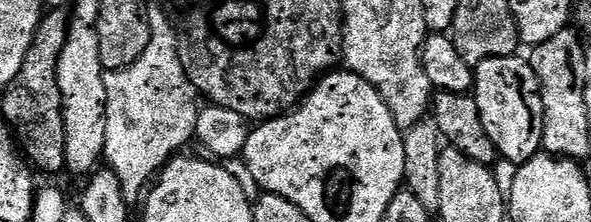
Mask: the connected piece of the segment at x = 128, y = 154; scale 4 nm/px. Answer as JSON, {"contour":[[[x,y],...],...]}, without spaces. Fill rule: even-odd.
{"contour":[[[162,16],[153,25],[148,50],[132,62],[132,66],[121,68],[118,72],[106,72],[106,150],[105,163],[120,178],[122,194],[127,205],[134,203],[147,191],[148,185],[157,177],[159,171],[170,163],[175,154],[181,153],[189,140],[195,139],[194,131],[200,111],[200,94],[192,86],[178,53],[178,32],[170,25],[170,20]]]}

